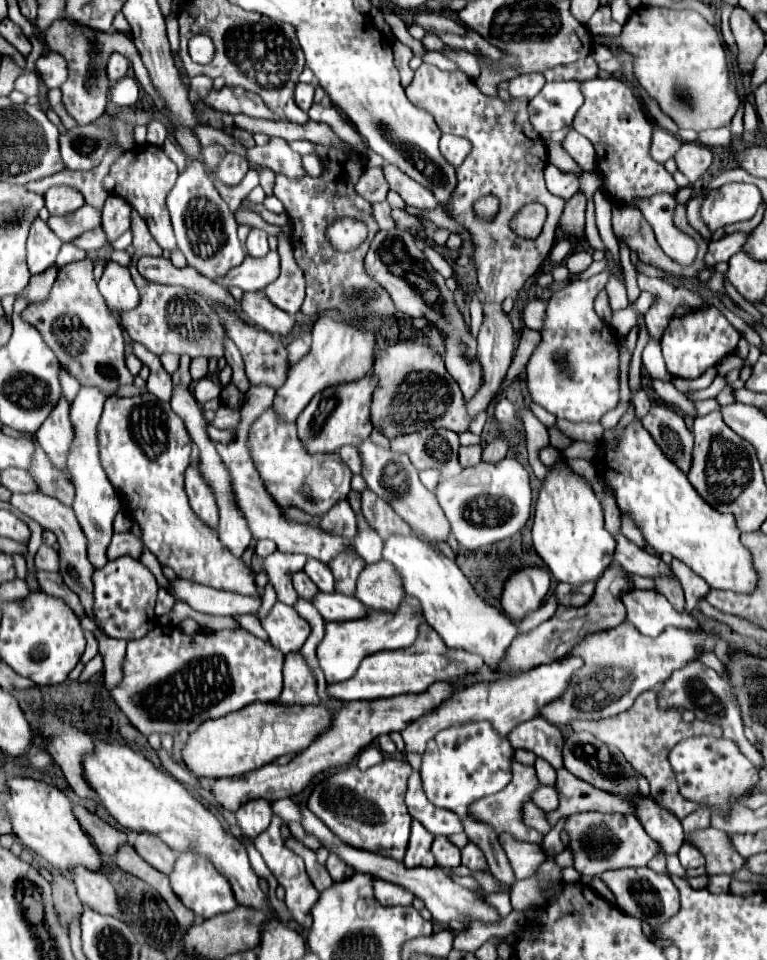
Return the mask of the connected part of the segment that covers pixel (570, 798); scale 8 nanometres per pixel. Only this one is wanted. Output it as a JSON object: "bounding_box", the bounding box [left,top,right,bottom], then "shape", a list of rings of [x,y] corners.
{"bounding_box":[555,768,635,816],"shape":[[[565,768],[557,770],[557,782],[555,790],[559,794],[559,806],[555,812],[563,816],[575,814],[575,812],[585,812],[585,810],[599,810],[599,812],[631,812],[635,814],[633,804],[627,800],[621,800],[619,796],[599,790],[579,778],[575,778],[571,772]]]}

